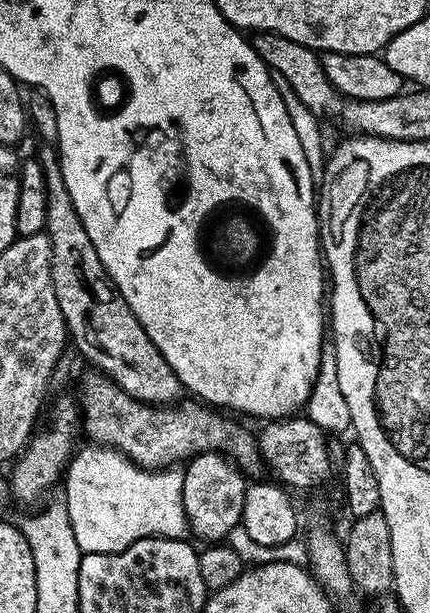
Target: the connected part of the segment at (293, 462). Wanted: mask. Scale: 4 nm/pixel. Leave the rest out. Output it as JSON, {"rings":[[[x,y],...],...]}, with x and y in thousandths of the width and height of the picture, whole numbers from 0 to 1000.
{"rings":[[[709,677],[630,685],[598,708],[600,732],[621,767],[640,772],[658,793],[684,798],[730,798],[767,778],[767,724],[763,710]]]}

